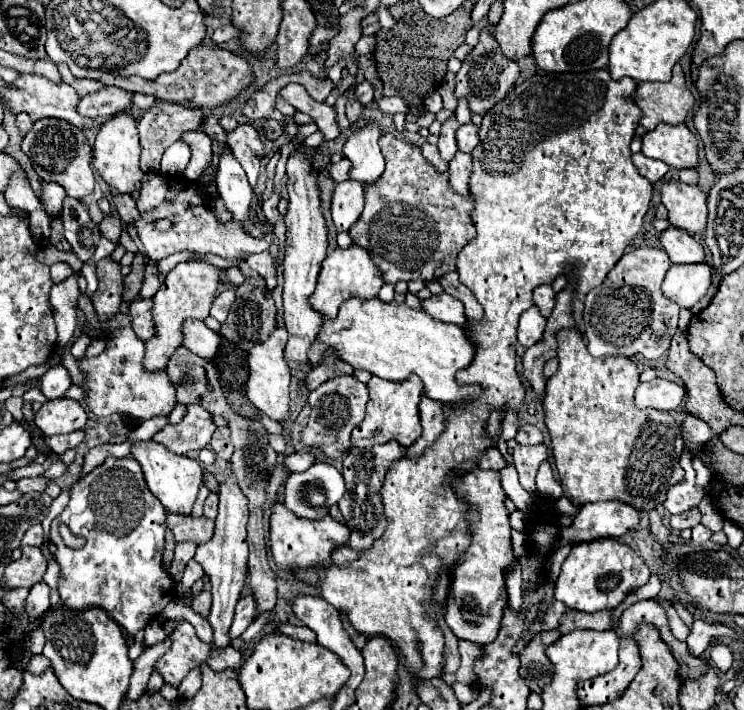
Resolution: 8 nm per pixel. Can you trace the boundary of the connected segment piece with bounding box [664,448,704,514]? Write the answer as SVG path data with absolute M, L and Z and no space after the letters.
M686 448L680 456L680 466L684 468L684 480L680 484L674 484L674 488L668 488L668 496L666 496L666 510L670 514L682 514L686 510L690 510L692 506L698 506L700 500L704 498L704 490L702 486L696 484L696 472L692 468L692 452L690 448Z

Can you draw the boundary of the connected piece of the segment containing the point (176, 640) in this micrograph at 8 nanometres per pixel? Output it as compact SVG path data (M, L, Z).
M180 622L172 632L172 648L154 664L166 684L180 686L190 670L198 668L212 652L210 644L198 640L192 624Z

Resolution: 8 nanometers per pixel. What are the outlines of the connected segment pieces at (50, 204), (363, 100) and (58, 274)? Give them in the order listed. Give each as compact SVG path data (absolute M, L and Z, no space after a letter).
M44 182L42 188L44 188L44 192L42 192L42 196L40 196L40 202L44 204L48 216L52 218L52 216L60 214L60 210L62 210L62 200L66 198L66 192L64 192L64 188L62 188L60 184L56 184L56 182Z
M364 80L355 90L355 97L362 104L362 106L366 106L366 104L370 104L374 100L374 88L373 86L366 80Z
M58 262L58 264L54 264L50 272L52 272L52 280L54 280L54 282L62 282L62 280L68 278L70 274L74 274L74 270L70 268L70 264L66 264L66 262Z

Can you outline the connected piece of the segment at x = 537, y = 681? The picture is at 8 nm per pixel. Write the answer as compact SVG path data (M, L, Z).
M548 630L536 634L528 646L520 652L520 676L528 684L528 688L536 694L544 690L552 682L552 662L546 656L546 648L554 644L562 632Z

